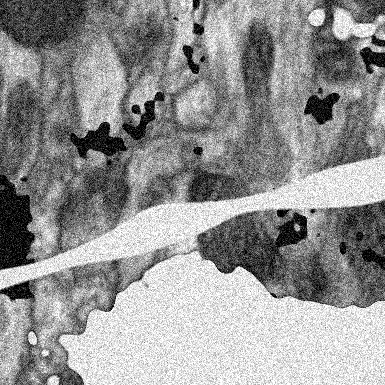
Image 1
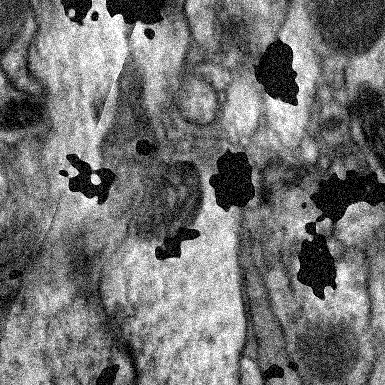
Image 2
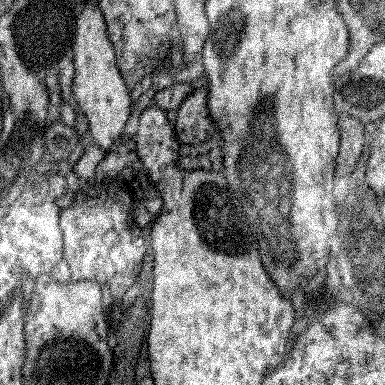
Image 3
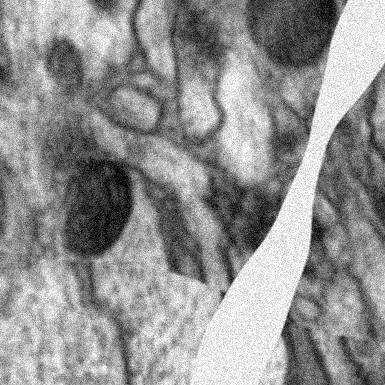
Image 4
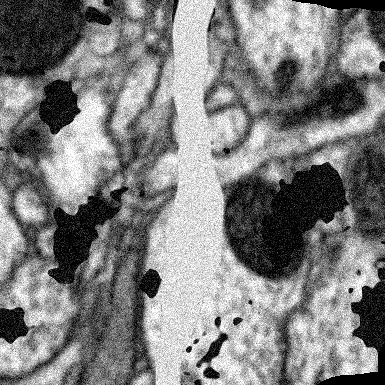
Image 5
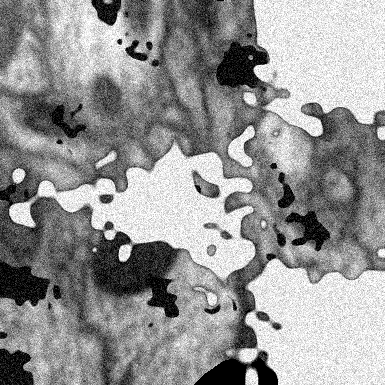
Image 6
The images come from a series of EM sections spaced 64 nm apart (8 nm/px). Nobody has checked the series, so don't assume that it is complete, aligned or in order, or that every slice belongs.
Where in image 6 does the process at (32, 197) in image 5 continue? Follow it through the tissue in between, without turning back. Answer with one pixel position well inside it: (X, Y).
(340, 188)

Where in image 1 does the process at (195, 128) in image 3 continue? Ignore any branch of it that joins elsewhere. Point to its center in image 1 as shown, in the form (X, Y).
(193, 108)

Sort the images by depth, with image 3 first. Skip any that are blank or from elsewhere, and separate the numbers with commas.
3, 2, 1, 4, 6, 5

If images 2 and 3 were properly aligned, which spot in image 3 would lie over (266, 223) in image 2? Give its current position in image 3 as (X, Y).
(128, 243)

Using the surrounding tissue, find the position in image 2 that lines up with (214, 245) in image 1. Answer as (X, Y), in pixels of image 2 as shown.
(184, 211)

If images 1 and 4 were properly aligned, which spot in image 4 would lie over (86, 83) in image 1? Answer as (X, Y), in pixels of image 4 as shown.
(258, 94)

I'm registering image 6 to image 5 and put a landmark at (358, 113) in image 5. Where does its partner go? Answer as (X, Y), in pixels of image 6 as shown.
(34, 132)

